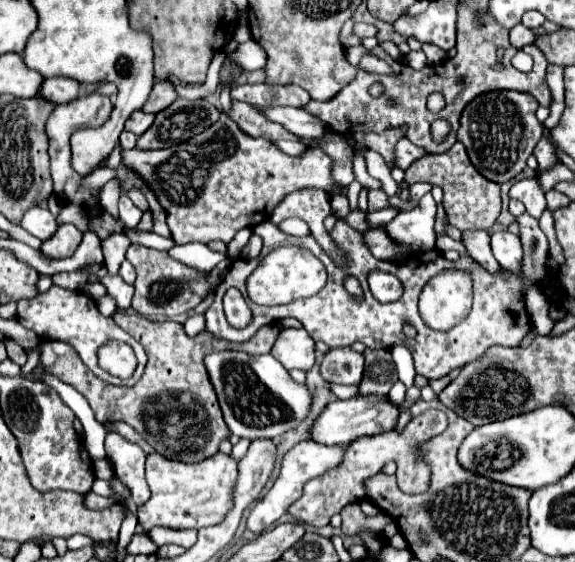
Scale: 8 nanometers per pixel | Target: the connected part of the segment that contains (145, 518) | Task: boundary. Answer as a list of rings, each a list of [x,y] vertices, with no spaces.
[[[152,452],[146,460],[146,480],[152,490],[152,496],[146,504],[138,508],[138,522],[146,532],[154,526],[166,526],[174,530],[198,530],[204,526],[220,524],[232,510],[236,478],[238,462],[224,452],[218,452],[214,454],[214,458],[206,458],[194,464],[174,462],[158,452]]]

